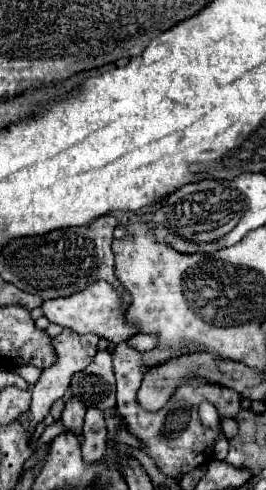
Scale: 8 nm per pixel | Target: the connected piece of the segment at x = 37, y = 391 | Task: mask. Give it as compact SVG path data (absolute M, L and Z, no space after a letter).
M63 328L63 332L53 338L53 348L57 350L59 360L57 360L49 370L43 370L43 374L39 376L37 384L35 384L33 390L31 390L33 402L31 402L31 408L29 408L29 428L27 428L27 436L31 436L33 430L35 430L35 426L45 420L45 416L49 414L51 404L53 404L55 400L63 398L63 394L65 394L67 388L69 388L71 376L73 376L75 372L79 372L79 370L85 370L85 368L93 362L93 356L95 356L95 352L97 352L97 342L99 342L97 336L93 336L93 334L81 336L81 334L77 334L77 332L69 330L69 328Z

